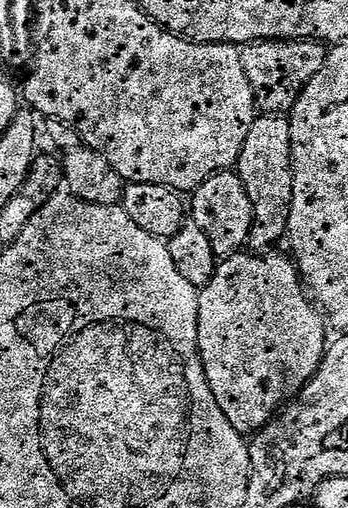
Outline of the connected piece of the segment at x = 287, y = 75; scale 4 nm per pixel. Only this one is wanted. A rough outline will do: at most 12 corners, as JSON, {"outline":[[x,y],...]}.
{"outline":[[256,39],[241,47],[258,108],[293,110],[323,69],[316,39]]}

